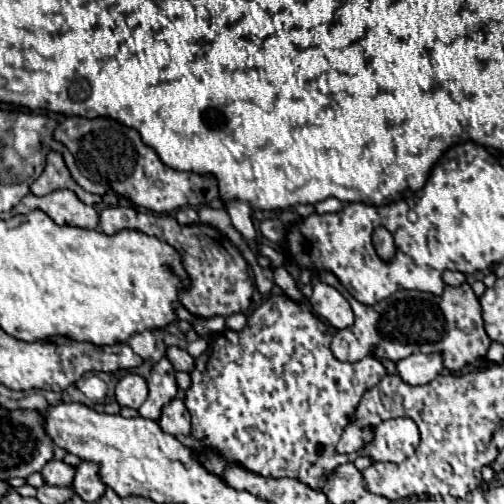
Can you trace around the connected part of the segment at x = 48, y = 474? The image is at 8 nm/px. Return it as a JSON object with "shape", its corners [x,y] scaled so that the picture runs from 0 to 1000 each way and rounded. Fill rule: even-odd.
{"shape":[[[97,915],[85,935],[85,954],[93,962],[109,962],[109,966],[141,966],[145,954],[145,927],[129,923],[125,915]]]}

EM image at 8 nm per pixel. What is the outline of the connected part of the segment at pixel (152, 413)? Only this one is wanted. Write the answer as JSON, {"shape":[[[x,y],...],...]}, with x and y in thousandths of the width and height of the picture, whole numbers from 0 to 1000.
{"shape":[[[323,708],[315,720],[304,724],[300,748],[292,752],[292,760],[296,760],[296,788],[292,788],[288,804],[280,804],[276,819],[280,819],[280,827],[312,835],[319,808],[327,800],[335,800],[339,792],[347,792],[347,780],[351,780],[347,732],[331,708]]]}

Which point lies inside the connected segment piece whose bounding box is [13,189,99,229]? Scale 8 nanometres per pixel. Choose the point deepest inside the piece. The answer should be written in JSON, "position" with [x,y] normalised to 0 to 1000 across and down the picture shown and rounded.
{"position":[125,411]}

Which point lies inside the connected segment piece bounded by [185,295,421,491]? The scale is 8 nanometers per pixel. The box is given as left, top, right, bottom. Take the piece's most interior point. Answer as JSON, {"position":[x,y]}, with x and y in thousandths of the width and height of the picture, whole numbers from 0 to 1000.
{"position":[528,788]}

